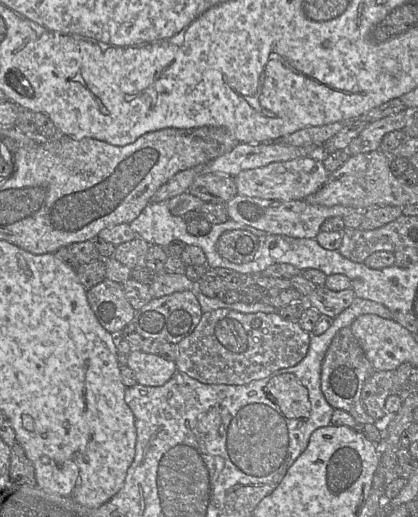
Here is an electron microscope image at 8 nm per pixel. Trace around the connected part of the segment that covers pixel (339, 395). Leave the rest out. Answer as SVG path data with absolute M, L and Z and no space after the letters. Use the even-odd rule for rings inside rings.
M350 327L341 328L326 351L321 368L321 389L327 402L334 408L348 412L358 424L371 424L375 420L364 410L361 391L365 381L374 372Z

